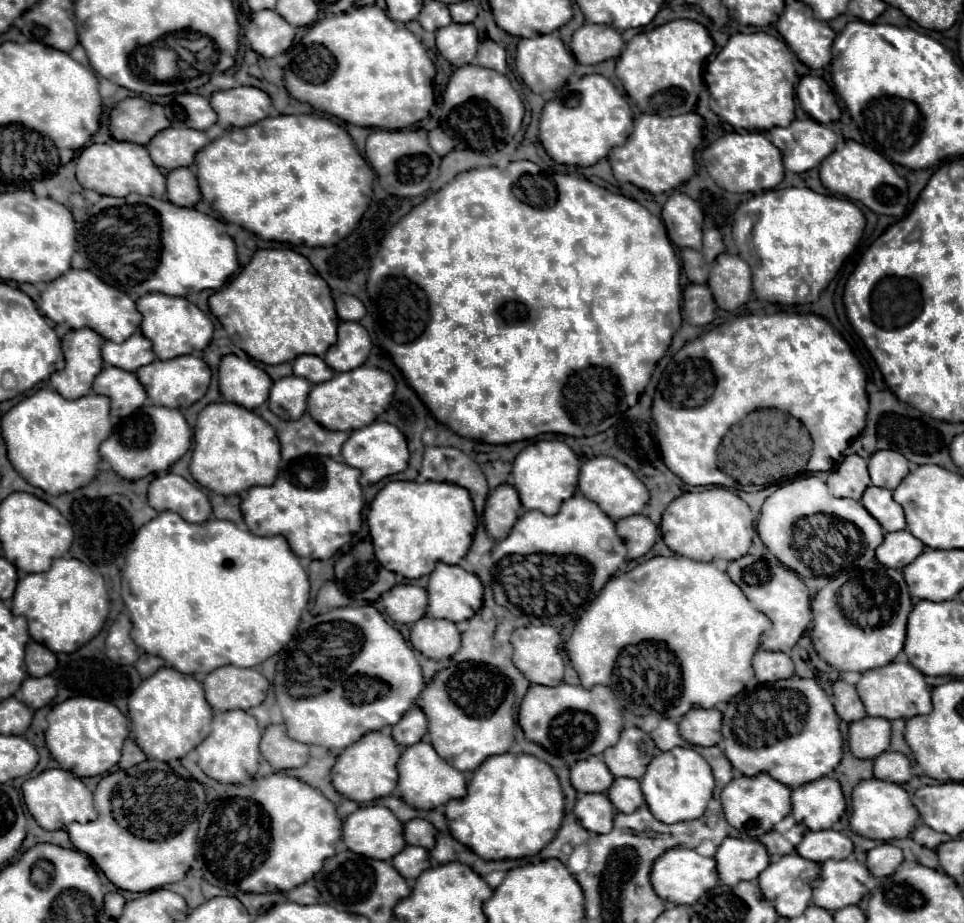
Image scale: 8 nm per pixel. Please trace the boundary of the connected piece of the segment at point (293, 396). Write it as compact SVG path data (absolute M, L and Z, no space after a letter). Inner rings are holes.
M286 376L272 384L268 408L280 418L300 418L306 410L306 394L310 392L310 382L300 376Z

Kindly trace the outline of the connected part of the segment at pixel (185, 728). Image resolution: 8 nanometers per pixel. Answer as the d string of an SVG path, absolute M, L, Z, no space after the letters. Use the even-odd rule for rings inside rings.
M160 668L156 674L150 678L142 680L138 690L128 696L128 714L127 718L130 726L130 738L136 740L136 744L142 748L142 752L148 758L156 758L164 762L172 762L176 758L181 761L185 757L191 757L196 754L198 744L208 736L210 732L210 722L212 722L212 708L204 698L202 684L194 680L192 676L186 676L174 668Z

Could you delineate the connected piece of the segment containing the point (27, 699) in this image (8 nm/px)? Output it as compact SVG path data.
M28 676L14 696L20 702L24 702L26 706L30 706L32 710L38 710L38 708L44 708L46 704L50 704L54 700L56 682L52 676L42 676L42 678Z

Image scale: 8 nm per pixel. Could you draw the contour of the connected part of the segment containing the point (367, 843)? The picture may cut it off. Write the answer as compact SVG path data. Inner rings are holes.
M362 806L352 812L344 822L342 840L352 852L378 860L392 860L394 854L406 846L406 840L402 838L402 822L384 806Z

